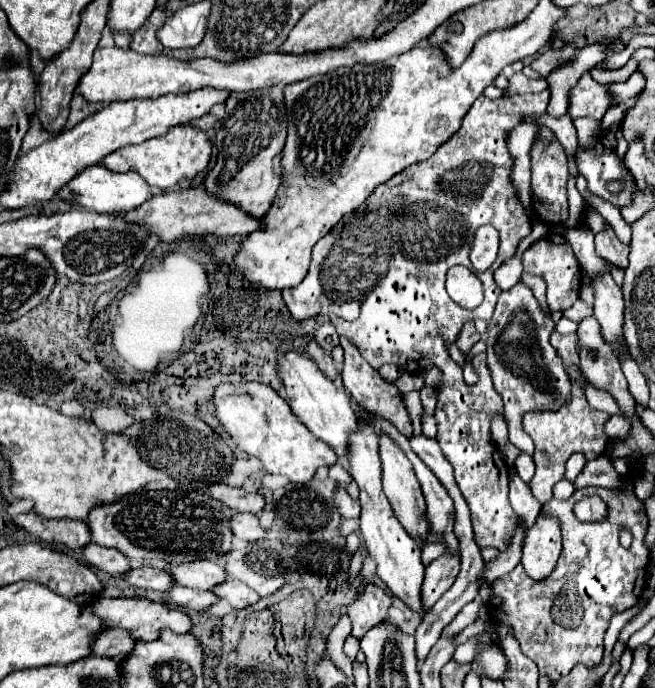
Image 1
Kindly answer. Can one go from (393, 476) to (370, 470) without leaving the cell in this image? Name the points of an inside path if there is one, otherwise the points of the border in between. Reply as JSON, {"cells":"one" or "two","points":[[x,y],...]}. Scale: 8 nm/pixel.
{"cells":"two","points":[[379,438],[383,490],[394,510],[396,519],[400,521],[402,527],[406,530]]}

